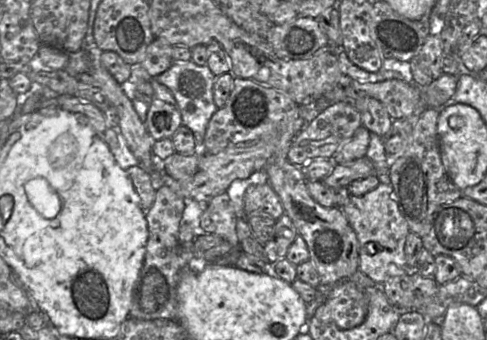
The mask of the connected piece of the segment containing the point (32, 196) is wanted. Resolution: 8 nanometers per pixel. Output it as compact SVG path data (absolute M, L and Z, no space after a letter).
M37 177L29 180L25 191L31 205L44 218L53 219L60 212L60 198L46 179Z

